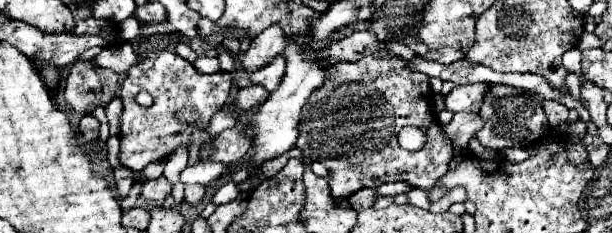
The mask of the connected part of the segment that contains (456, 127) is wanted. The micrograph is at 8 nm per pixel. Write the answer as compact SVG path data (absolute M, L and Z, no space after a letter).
M461 111L461 113L455 113L451 123L443 125L441 131L443 131L443 137L447 141L451 141L453 147L461 147L465 149L469 139L483 127L483 119L479 119L477 113L467 113L467 111Z

